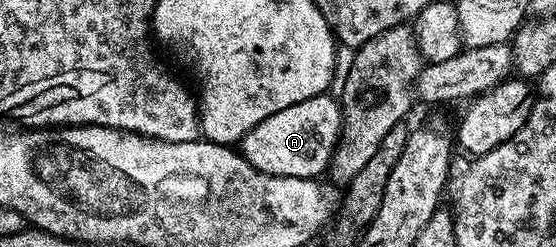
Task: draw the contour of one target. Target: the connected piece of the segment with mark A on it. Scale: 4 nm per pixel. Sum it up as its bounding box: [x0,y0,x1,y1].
[241,95,343,178]

